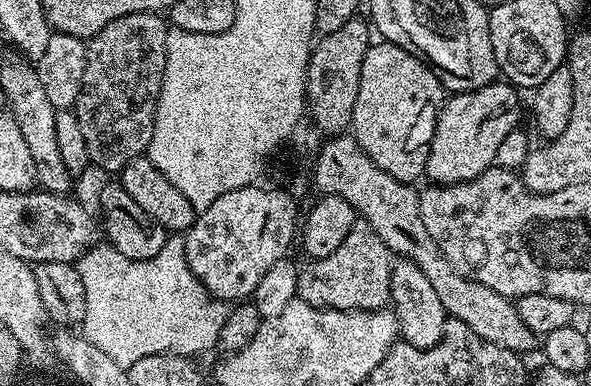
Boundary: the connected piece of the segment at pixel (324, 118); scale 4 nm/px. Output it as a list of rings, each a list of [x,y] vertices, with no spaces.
[[[361,16],[348,19],[337,31],[321,34],[311,48],[306,68],[306,109],[319,134],[342,135],[352,126],[356,91],[360,91],[360,67],[364,67],[364,55],[372,44],[371,26],[362,20]]]

